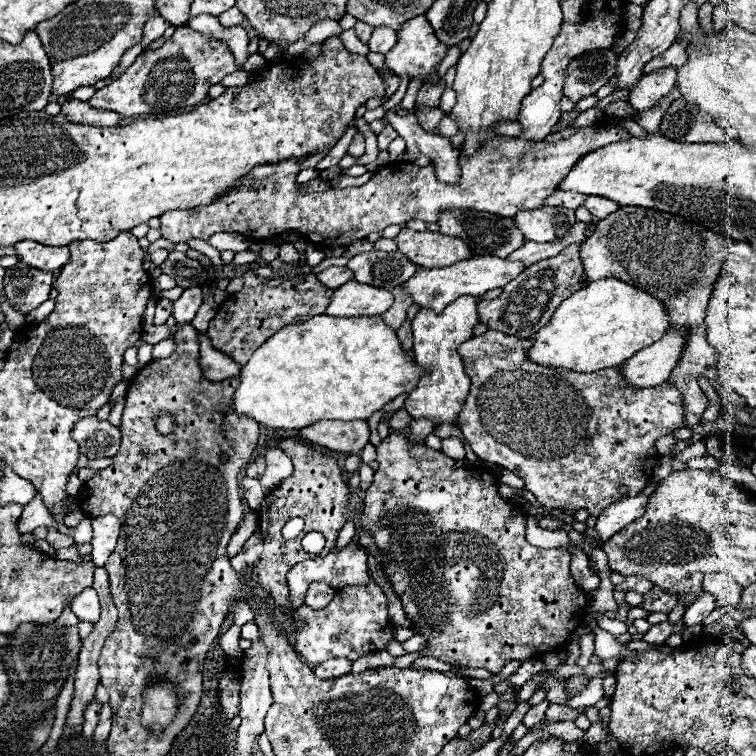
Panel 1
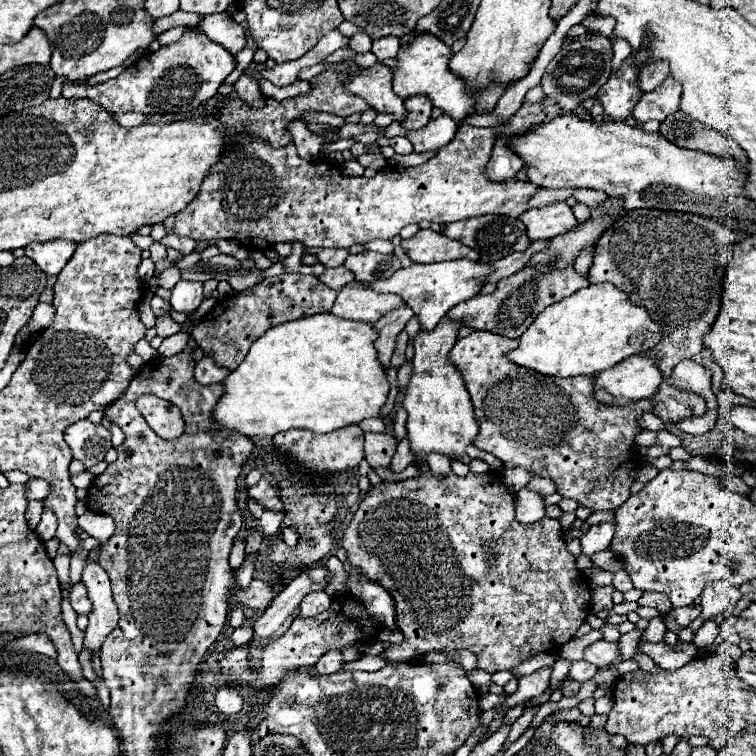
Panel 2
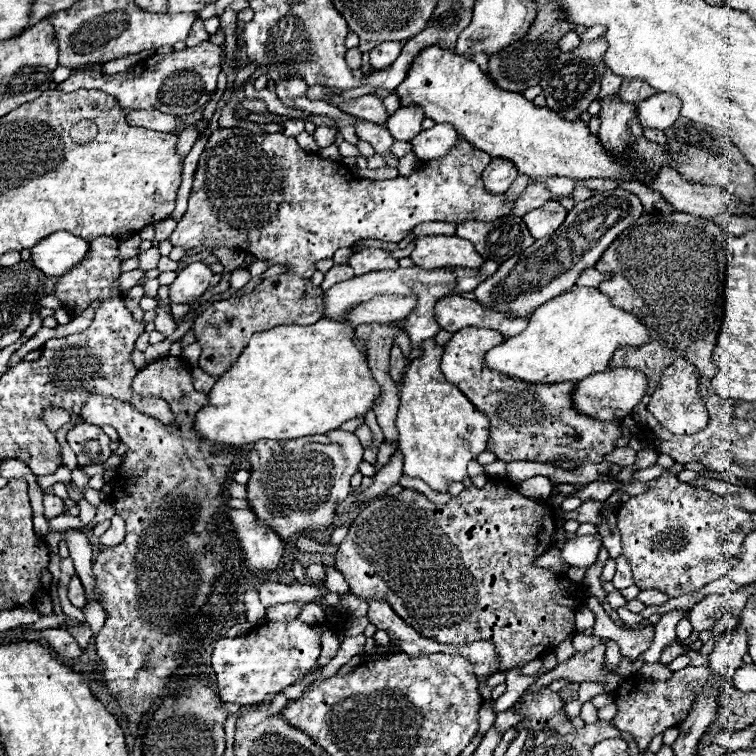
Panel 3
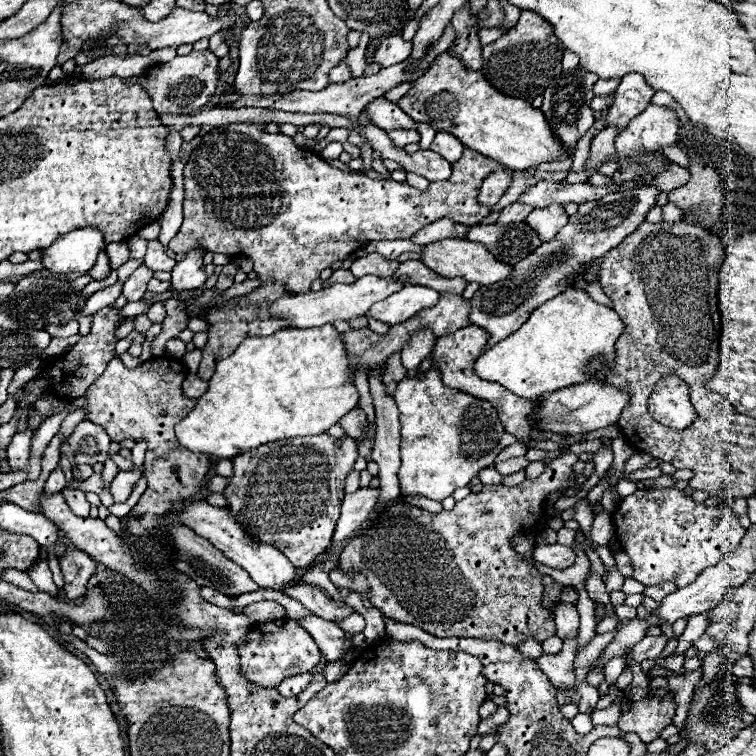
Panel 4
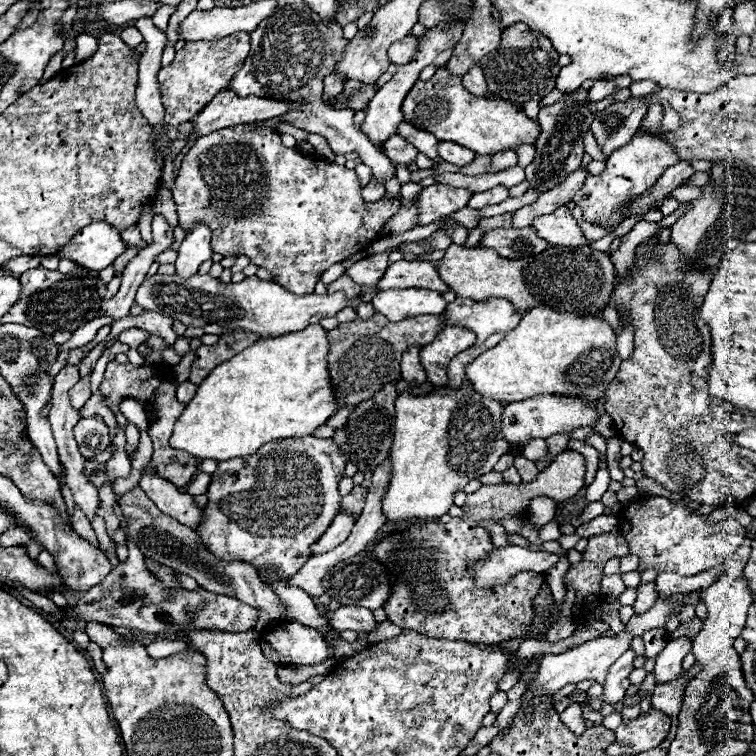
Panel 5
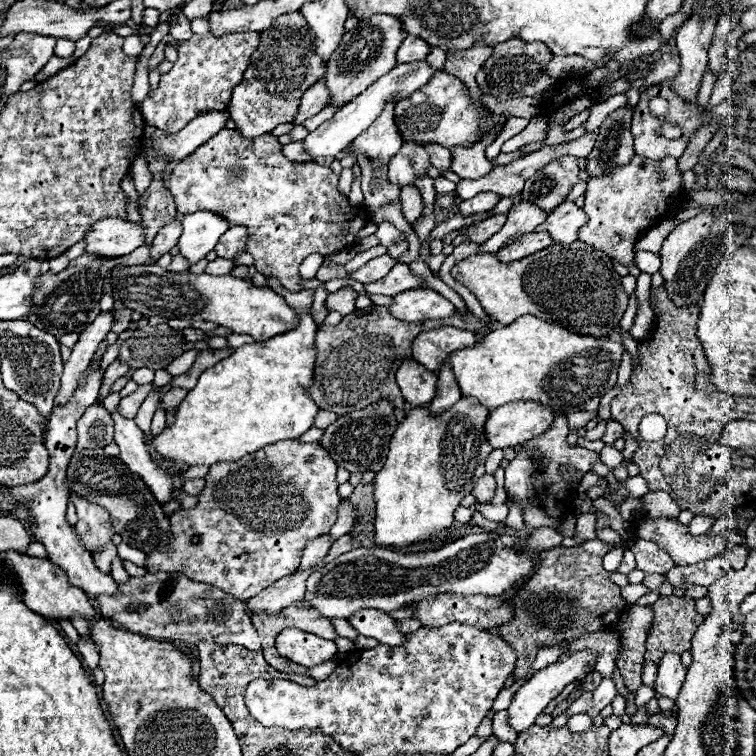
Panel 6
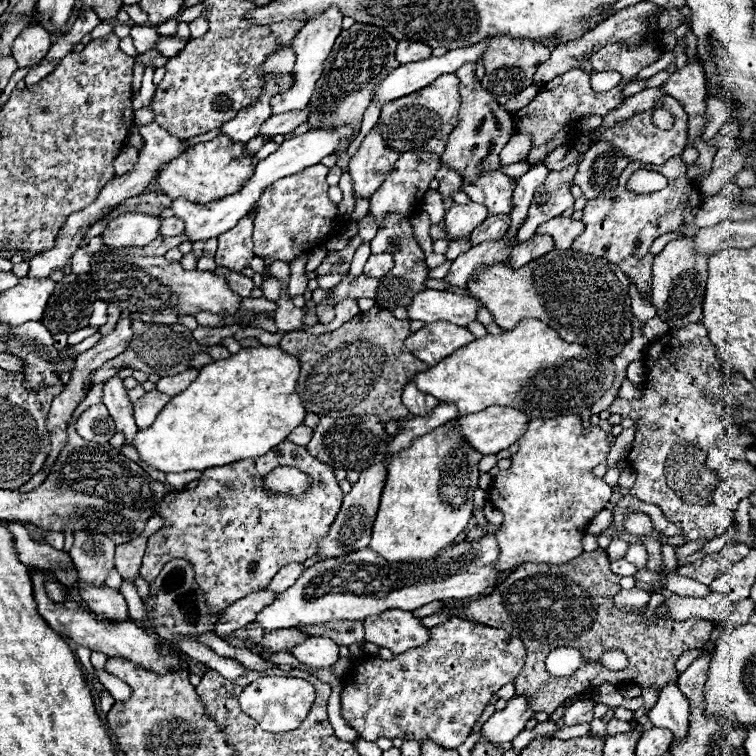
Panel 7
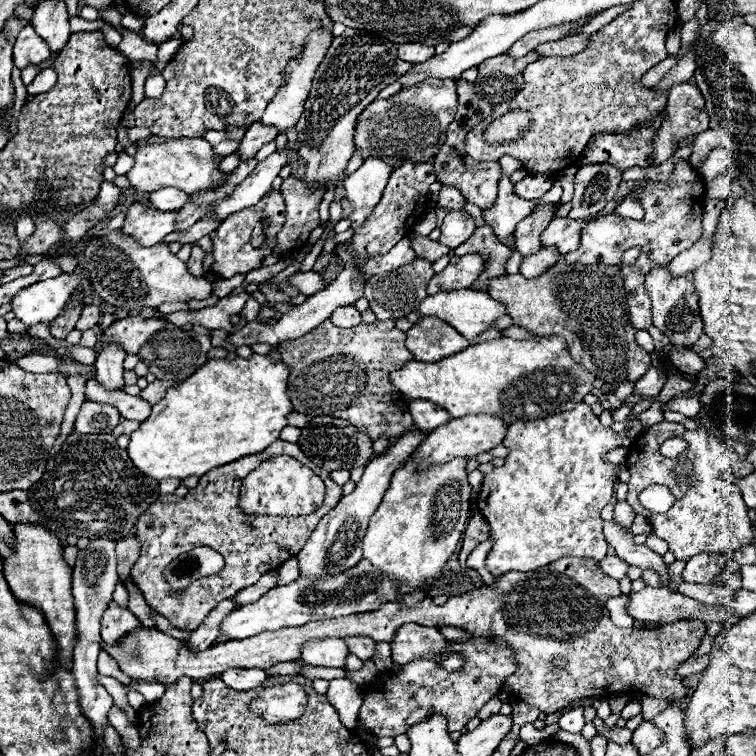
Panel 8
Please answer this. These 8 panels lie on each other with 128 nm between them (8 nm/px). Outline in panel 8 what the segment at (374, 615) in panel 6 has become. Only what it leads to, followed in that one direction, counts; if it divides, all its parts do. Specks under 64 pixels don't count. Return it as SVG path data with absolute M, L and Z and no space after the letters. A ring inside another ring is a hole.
M404 624L396 632L390 646L392 646L392 658L400 666L410 664L412 660L418 658L432 658L446 672L458 672L460 666L464 666L464 656L448 650L448 640L440 634L438 628Z

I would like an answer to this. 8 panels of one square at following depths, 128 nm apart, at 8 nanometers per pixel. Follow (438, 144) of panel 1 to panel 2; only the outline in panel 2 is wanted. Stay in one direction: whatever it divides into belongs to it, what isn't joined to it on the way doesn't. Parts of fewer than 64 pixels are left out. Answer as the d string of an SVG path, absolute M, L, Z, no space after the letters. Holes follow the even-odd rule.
M376 62L370 68L360 68L358 74L350 74L350 78L344 80L344 90L352 92L354 96L364 98L372 108L376 108L376 112L390 112L390 114L394 114L396 120L400 120L404 116L404 112L406 112L400 96L396 96L392 92L392 70L388 66L384 66L382 62Z

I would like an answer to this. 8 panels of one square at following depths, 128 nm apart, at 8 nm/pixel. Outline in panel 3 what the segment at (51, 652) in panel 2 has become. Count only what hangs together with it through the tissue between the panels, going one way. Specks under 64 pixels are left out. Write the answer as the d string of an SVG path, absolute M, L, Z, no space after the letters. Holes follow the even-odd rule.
M60 628L42 630L42 640L46 640L50 648L56 650L62 658L78 658L84 652L68 630L60 630Z

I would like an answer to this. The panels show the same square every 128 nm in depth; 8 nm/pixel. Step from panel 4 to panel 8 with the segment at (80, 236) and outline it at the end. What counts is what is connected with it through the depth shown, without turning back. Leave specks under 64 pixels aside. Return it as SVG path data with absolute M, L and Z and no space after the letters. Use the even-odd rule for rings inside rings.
M134 202L126 212L122 232L140 240L142 246L152 246L164 240L170 232L176 232L178 212L162 212Z

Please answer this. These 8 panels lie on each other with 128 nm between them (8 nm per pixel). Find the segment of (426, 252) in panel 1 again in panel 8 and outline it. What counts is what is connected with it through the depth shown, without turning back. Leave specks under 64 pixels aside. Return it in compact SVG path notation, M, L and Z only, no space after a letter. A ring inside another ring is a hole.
M560 260L546 274L534 280L526 280L522 274L516 274L516 276L506 274L506 276L494 278L488 284L488 294L508 308L508 316L514 318L516 326L526 328L528 332L536 336L556 334L564 338L570 356L578 364L582 364L588 372L596 374L596 378L602 380L604 384L620 386L628 378L630 382L638 382L650 368L650 354L644 348L640 348L634 340L636 330L630 324L626 292L624 292L618 266L582 266L582 264L568 266L564 260Z

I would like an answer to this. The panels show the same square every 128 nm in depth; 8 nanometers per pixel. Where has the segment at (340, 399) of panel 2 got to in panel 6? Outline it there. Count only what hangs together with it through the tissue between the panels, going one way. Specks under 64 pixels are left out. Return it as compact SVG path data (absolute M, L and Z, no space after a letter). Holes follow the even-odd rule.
M267 276L270 287L282 296L290 308L296 310L300 324L296 330L286 334L278 334L266 342L244 344L234 350L228 358L220 360L212 368L208 368L198 384L186 394L186 398L178 404L172 426L166 426L158 436L154 436L148 446L154 448L166 462L180 466L212 466L218 462L234 462L246 454L254 454L264 446L270 446L280 440L292 440L312 428L314 416L318 414L316 404L312 404L308 388L312 386L312 370L314 370L314 336L318 326L310 316L310 308L314 300L314 290L291 292L286 290L280 281Z

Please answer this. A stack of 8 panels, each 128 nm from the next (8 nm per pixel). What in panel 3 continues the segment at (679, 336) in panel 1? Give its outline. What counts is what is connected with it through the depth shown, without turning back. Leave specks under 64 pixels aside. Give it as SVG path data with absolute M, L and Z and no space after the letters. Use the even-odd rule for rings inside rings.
M614 368L614 370L606 370L600 374L592 374L584 380L580 380L572 392L572 404L574 410L578 410L584 416L592 416L592 410L596 412L596 418L610 418L610 420L620 420L624 416L628 416L634 406L642 400L642 396L646 394L648 388L648 378L634 368ZM606 410L610 410L610 416L606 414Z

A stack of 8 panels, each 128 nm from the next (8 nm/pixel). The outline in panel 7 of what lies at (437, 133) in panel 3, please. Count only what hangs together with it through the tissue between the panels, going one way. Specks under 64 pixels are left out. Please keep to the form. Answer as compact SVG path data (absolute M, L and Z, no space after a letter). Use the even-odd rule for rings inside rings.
M500 170L488 172L476 180L476 184L462 184L462 190L478 204L488 208L488 214L510 214L514 180Z

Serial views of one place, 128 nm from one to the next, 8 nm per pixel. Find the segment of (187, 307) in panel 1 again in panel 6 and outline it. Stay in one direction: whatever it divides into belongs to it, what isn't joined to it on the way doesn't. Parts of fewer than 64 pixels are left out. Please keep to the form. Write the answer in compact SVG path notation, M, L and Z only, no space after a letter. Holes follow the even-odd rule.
M198 210L182 218L184 232L178 240L180 254L188 258L190 264L202 260L210 250L214 250L218 238L230 228L228 220L220 214Z

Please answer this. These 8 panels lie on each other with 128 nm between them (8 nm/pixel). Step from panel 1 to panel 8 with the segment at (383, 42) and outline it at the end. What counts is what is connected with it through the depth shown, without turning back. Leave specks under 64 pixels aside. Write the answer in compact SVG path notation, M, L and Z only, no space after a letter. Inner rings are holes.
M400 44L398 46L398 58L404 62L420 64L424 60L430 60L434 56L434 46L426 44Z

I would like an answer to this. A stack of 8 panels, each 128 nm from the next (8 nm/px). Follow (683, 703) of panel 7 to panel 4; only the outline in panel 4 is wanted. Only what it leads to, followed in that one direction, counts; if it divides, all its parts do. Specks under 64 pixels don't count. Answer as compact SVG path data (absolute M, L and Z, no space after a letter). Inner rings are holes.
M706 614L690 616L690 618L688 618L686 630L682 632L682 636L678 636L678 646L676 646L676 650L672 652L672 656L684 654L684 652L686 652L702 634L704 634L706 626L708 626L708 616L706 616Z

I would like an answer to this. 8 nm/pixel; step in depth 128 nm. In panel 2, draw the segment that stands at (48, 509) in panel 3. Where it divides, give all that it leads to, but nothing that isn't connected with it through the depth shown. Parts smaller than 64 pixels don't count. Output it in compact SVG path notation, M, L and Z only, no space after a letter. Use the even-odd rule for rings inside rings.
M44 508L42 510L42 520L40 520L40 524L36 526L36 534L38 534L38 538L42 538L42 540L52 540L54 538L54 534L56 534L56 514L52 512L52 510L48 510L48 508Z

